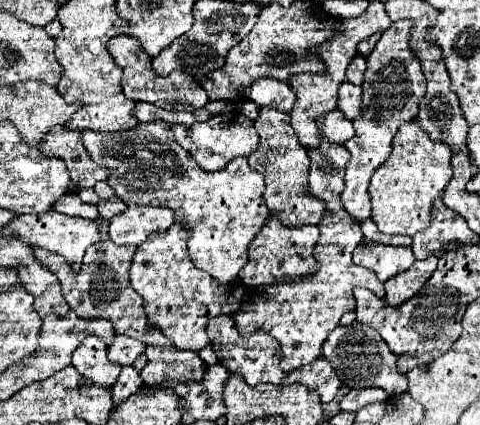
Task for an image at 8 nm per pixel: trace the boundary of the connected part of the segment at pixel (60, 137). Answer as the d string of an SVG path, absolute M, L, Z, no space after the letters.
M58 125L46 133L42 145L38 145L38 151L42 155L60 157L66 163L72 179L70 191L94 187L94 183L106 181L106 177L110 175L108 169L90 161L86 149L82 147L80 131L66 131L64 127Z

